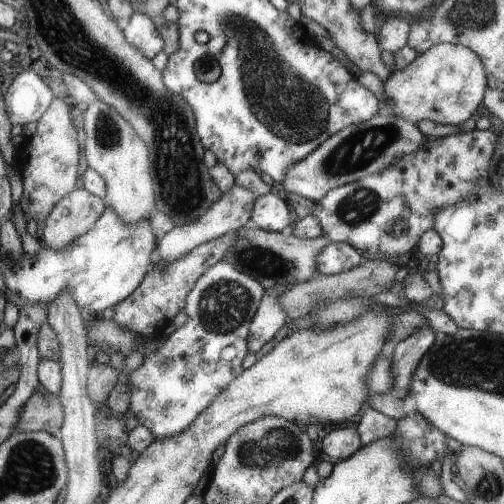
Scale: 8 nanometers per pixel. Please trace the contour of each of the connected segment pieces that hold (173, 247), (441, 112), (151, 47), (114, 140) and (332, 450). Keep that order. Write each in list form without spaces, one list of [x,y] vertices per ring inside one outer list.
[[[234,184],[227,192],[222,195],[198,218],[186,225],[175,225],[169,232],[158,237],[153,250],[153,265],[165,266],[180,256],[187,254],[202,242],[217,238],[225,233],[233,233],[242,230],[250,225],[250,214],[256,194],[248,188],[243,188]]]
[[[451,43],[430,46],[399,70],[392,69],[382,82],[384,100],[378,101],[379,113],[391,114],[416,123],[431,120],[435,124],[464,123],[481,104],[486,89],[483,63],[469,48]]]
[[[137,11],[128,18],[122,34],[131,46],[148,59],[152,59],[164,45],[164,40],[159,36],[152,20]]]
[[[99,98],[86,106],[81,118],[83,132],[85,133],[82,151],[85,154],[88,168],[93,169],[104,180],[106,193],[103,200],[105,200],[106,207],[109,207],[118,216],[118,219],[130,225],[151,217],[154,214],[155,201],[150,177],[148,150],[145,143],[136,135],[133,127],[113,107],[105,104]]]
[[[341,426],[333,428],[322,438],[321,452],[323,452],[332,463],[351,456],[360,447],[360,438],[356,428]]]

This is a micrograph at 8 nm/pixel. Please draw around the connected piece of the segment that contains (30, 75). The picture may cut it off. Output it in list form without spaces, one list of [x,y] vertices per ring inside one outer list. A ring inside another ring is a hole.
[[[25,64],[24,71],[11,80],[4,93],[4,109],[11,126],[37,122],[53,98],[47,87],[47,76],[39,76],[33,66]]]

